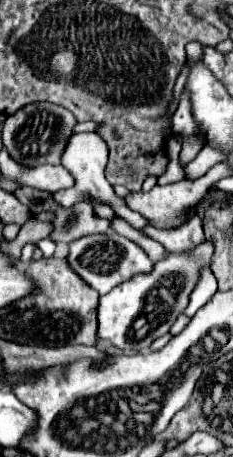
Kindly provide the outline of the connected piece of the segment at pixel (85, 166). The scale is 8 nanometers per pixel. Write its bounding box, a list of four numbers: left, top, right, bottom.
[54,132,146,230]

